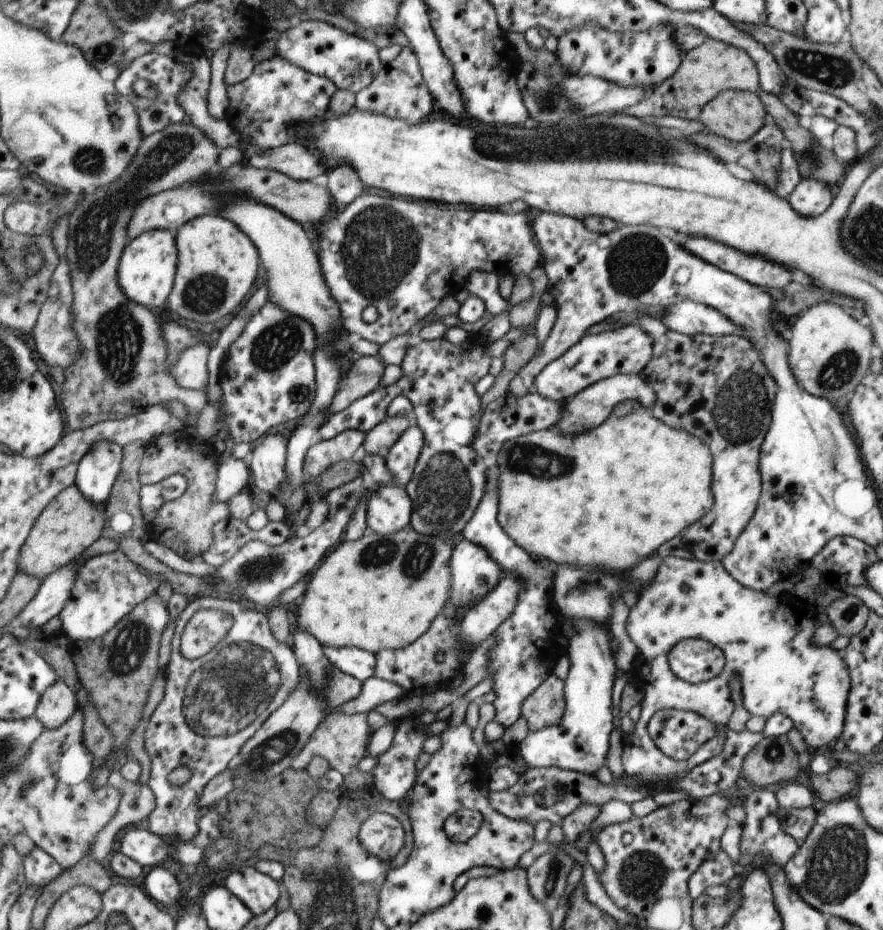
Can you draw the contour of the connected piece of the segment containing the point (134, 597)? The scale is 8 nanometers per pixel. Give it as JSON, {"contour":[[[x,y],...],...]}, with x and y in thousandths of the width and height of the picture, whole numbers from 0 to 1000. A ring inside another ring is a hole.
{"contour":[[[134,590],[127,595],[104,599],[92,611],[92,615],[87,615],[85,634],[68,660],[71,681],[86,691],[114,686],[133,674],[153,653],[173,641],[187,625],[185,619],[153,606],[142,594]]]}

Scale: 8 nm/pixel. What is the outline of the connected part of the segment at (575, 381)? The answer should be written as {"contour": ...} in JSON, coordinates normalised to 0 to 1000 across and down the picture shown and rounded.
{"contour":[[[708,349],[672,360],[660,360],[653,369],[643,374],[633,385],[622,389],[606,404],[602,419],[619,430],[641,432],[668,413],[676,412],[677,409],[700,402],[721,404],[740,385],[740,370],[738,362],[723,349]]]}

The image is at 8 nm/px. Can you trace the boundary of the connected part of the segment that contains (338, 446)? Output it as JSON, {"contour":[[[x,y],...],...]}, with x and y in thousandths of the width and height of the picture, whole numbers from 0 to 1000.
{"contour":[[[398,461],[375,473],[362,474],[354,478],[347,489],[348,513],[364,512],[378,499],[405,491],[412,469],[412,465]]]}

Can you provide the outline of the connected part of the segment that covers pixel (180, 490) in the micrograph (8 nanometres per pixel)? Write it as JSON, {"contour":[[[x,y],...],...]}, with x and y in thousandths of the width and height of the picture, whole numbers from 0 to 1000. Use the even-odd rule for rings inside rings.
{"contour":[[[205,510],[191,512],[174,522],[161,522],[161,551],[171,565],[182,545],[195,538],[205,535],[213,526],[212,514]]]}

